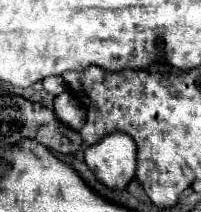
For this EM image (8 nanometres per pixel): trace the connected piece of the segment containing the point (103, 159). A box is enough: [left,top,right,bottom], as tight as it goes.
[86,135,136,191]

